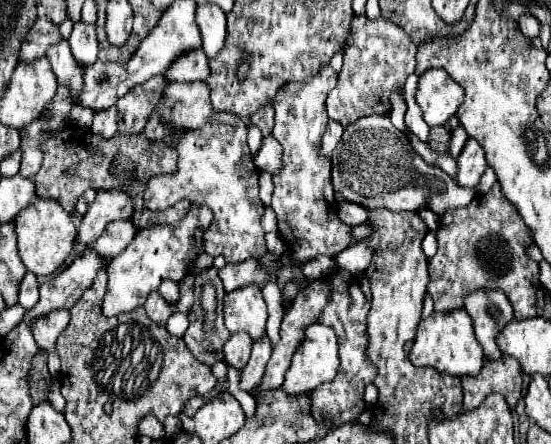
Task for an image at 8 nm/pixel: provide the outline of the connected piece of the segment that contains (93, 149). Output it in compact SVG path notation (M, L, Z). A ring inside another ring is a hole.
M67 127L61 131L51 133L51 137L41 145L43 149L43 165L39 173L33 177L35 189L39 197L55 199L69 215L75 213L75 199L83 193L83 189L113 189L123 187L129 191L135 215L133 223L137 227L147 227L153 223L161 225L175 225L187 215L187 201L177 203L175 207L161 211L161 221L157 219L157 213L149 211L143 205L143 191L147 181L153 175L171 175L177 171L177 151L173 147L165 147L163 143L151 143L143 135L115 135L111 139L103 139L99 135L91 135L89 129L79 127ZM69 171L75 171L75 175L69 175Z

